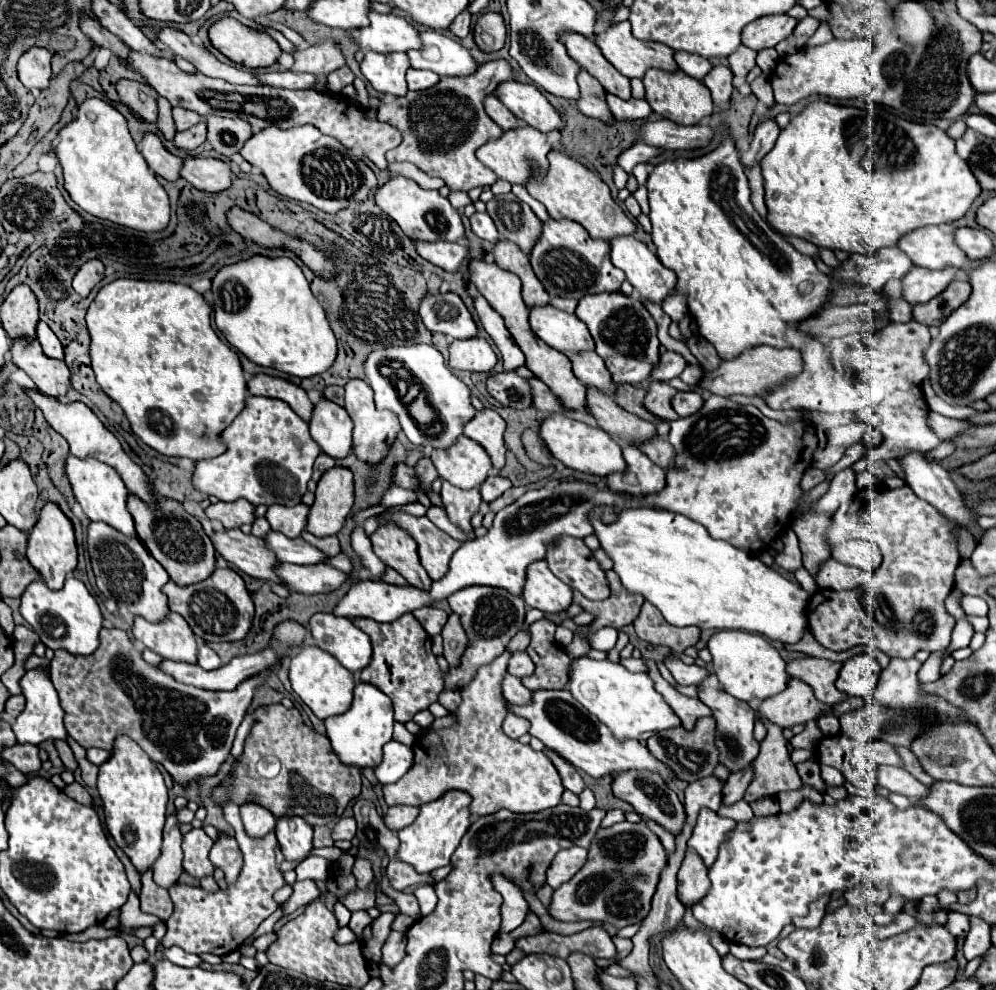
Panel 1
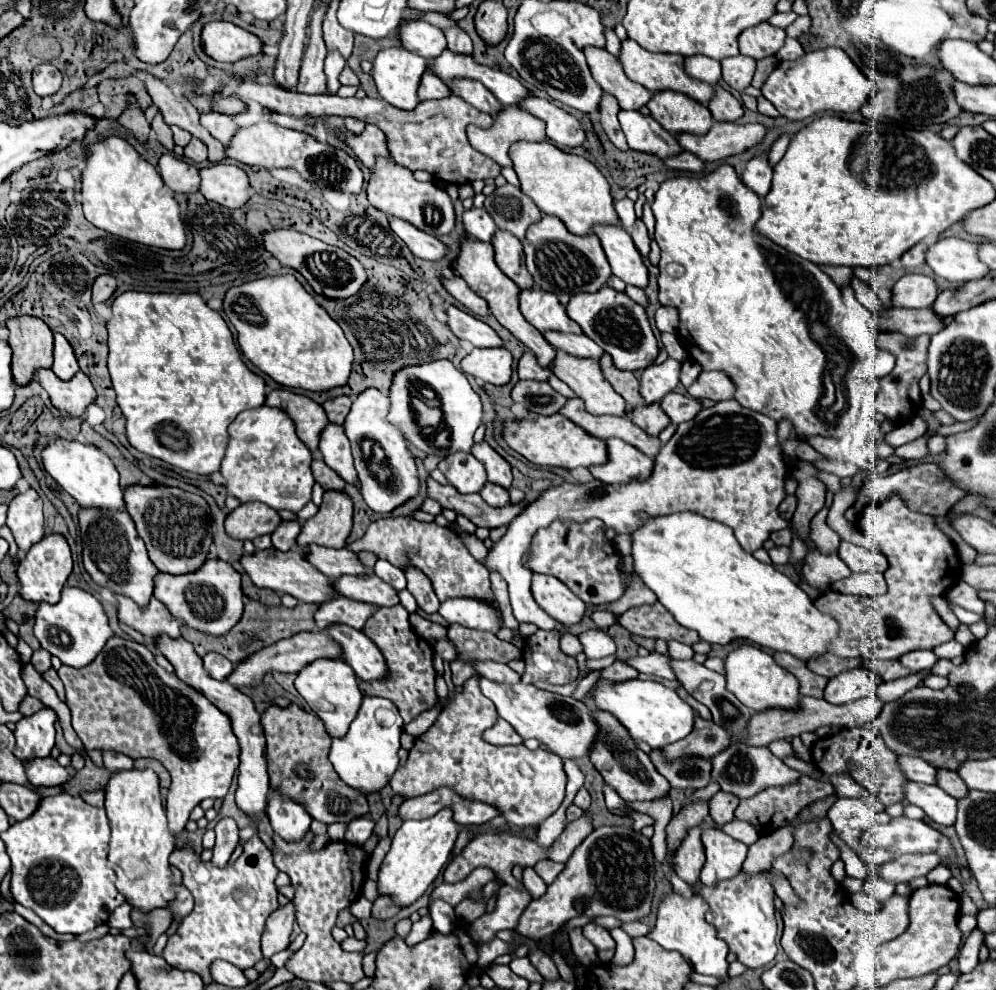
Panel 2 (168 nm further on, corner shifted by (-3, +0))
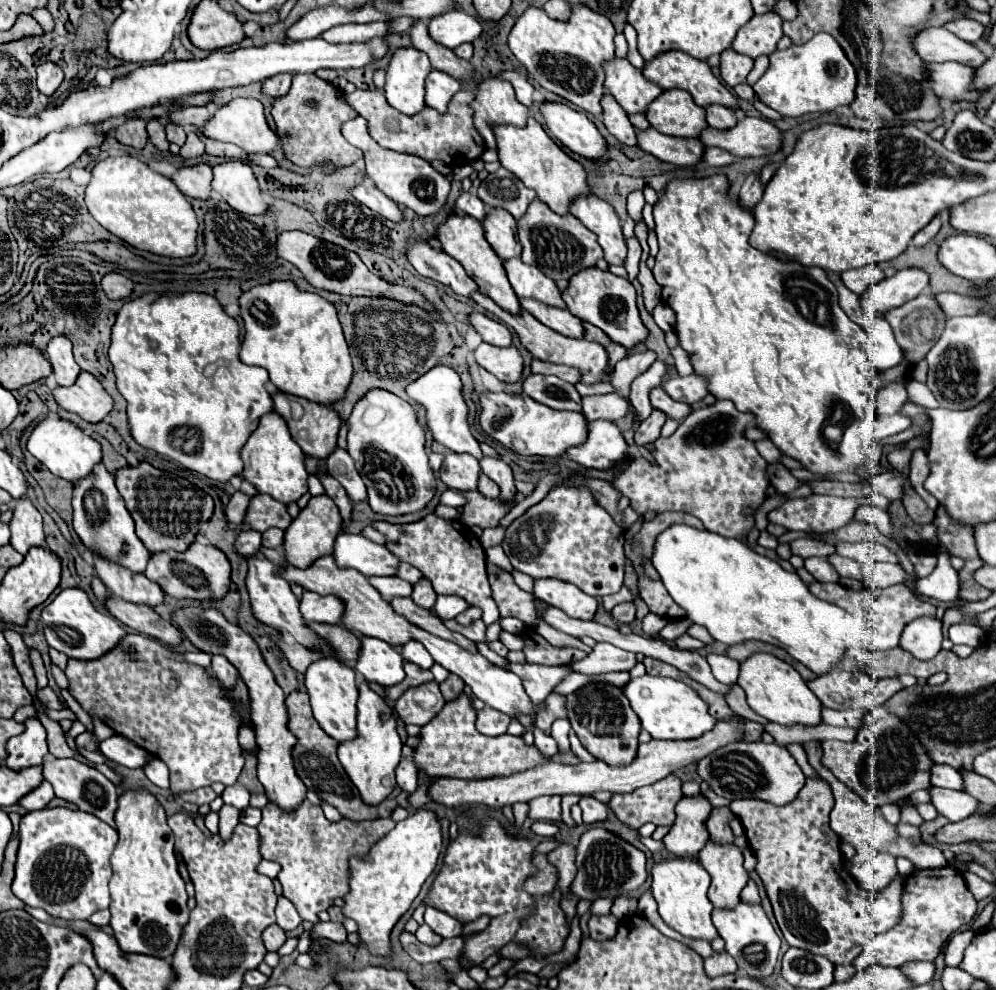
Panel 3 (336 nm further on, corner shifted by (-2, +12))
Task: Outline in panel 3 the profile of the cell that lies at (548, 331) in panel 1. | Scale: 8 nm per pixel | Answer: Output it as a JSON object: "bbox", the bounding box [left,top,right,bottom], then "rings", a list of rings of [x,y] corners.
{"bbox":[503,259,565,309],"rings":[[[511,259],[511,261],[505,261],[503,265],[517,297],[535,299],[551,307],[561,307],[561,309],[565,307],[565,301],[555,281],[545,277],[537,267],[525,265],[521,259]]]}

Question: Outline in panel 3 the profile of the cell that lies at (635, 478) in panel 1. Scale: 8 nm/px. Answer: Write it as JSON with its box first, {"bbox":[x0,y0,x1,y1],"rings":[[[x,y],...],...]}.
{"bbox":[567,421,629,471],"rings":[[[611,421],[589,423],[589,437],[583,445],[571,447],[567,451],[569,459],[587,467],[607,471],[629,459],[629,445],[625,443],[621,431]]]}

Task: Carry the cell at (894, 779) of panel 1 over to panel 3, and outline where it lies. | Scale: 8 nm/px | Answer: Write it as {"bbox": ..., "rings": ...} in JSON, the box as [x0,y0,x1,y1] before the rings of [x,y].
{"bbox":[927,787,977,821],"rings":[[[929,787],[927,789],[931,795],[931,803],[933,807],[945,815],[949,821],[961,821],[969,815],[973,815],[977,801],[967,795],[965,791],[959,793],[955,789],[939,789],[939,787]]]}

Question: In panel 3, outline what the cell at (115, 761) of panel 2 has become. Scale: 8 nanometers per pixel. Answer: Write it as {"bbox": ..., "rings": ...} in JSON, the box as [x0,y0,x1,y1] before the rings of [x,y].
{"bbox":[99,735,147,769],"rings":[[[113,735],[105,741],[101,741],[99,749],[107,759],[111,759],[119,765],[131,767],[131,769],[133,767],[143,767],[145,761],[147,761],[147,751],[145,749],[137,747],[135,743],[127,741],[125,737],[119,737],[119,735]]]}

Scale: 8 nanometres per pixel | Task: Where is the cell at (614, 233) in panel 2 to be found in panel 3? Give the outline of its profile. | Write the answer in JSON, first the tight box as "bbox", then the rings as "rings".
{"bbox":[571,195,627,265],"rings":[[[583,195],[573,201],[571,213],[597,235],[609,265],[625,265],[627,245],[621,231],[621,221],[607,201],[595,195]]]}

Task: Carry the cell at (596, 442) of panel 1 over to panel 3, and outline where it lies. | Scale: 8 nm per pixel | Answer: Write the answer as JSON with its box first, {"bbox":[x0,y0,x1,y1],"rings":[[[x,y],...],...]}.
{"bbox":[481,393,587,457],"rings":[[[483,393],[481,395],[481,427],[495,441],[503,443],[517,455],[561,457],[569,447],[587,441],[587,419],[577,411],[555,411],[533,401],[527,395]]]}

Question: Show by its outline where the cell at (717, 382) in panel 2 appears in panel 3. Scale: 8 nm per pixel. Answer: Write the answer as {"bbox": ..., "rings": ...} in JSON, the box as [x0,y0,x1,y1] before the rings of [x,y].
{"bbox":[661,373,709,405],"rings":[[[691,373],[687,377],[673,377],[661,383],[661,387],[677,401],[685,401],[689,405],[701,401],[709,391],[707,391],[707,377]]]}

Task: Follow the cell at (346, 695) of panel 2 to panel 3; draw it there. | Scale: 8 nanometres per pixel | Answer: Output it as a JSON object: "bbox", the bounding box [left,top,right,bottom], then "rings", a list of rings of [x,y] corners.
{"bbox":[305,657,357,741],"rings":[[[321,657],[313,661],[305,671],[305,687],[311,697],[313,717],[323,727],[327,735],[331,735],[335,741],[347,741],[353,739],[355,733],[355,715],[357,715],[357,683],[355,683],[355,671],[335,659],[335,657]]]}

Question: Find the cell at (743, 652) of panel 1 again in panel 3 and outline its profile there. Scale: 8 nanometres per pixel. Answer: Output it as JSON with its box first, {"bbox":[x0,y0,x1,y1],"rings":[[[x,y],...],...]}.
{"bbox":[737,653,823,725],"rings":[[[755,653],[747,657],[747,661],[743,661],[739,667],[737,683],[745,691],[749,707],[755,713],[767,717],[769,721],[775,721],[781,725],[795,725],[795,723],[817,725],[821,723],[823,705],[819,705],[819,699],[815,697],[815,693],[811,693],[807,683],[789,663],[777,659],[771,653]]]}

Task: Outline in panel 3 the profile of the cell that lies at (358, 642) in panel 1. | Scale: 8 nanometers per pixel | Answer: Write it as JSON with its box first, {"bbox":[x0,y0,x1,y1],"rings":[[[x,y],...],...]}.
{"bbox":[355,635,403,685],"rings":[[[359,635],[359,641],[361,647],[355,671],[359,671],[367,681],[379,685],[397,685],[403,681],[403,657],[397,649],[375,637]]]}

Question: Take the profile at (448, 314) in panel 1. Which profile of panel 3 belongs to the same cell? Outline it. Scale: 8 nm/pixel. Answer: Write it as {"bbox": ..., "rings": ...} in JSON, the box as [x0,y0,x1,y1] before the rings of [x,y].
{"bbox":[469,311,511,347],"rings":[[[477,311],[469,313],[469,325],[483,337],[485,343],[491,343],[497,347],[509,347],[511,345],[509,329],[503,323],[495,321],[483,313],[477,313]]]}

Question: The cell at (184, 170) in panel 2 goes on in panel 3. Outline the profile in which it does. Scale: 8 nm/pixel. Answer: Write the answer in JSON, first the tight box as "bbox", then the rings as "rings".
{"bbox":[171,163,213,199],"rings":[[[207,163],[183,165],[175,171],[175,175],[171,179],[179,187],[179,191],[187,197],[207,199],[211,195],[213,173],[211,173],[211,167]]]}

